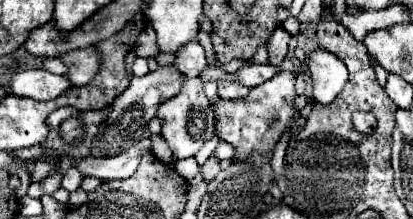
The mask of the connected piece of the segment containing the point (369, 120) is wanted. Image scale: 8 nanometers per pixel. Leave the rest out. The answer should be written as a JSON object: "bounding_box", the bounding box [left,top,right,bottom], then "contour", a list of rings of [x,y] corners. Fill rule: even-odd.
{"bounding_box":[353,113,375,135],"contour":[[[355,113],[353,115],[353,125],[357,127],[357,131],[369,135],[373,131],[373,127],[375,127],[375,119],[369,113]]]}

